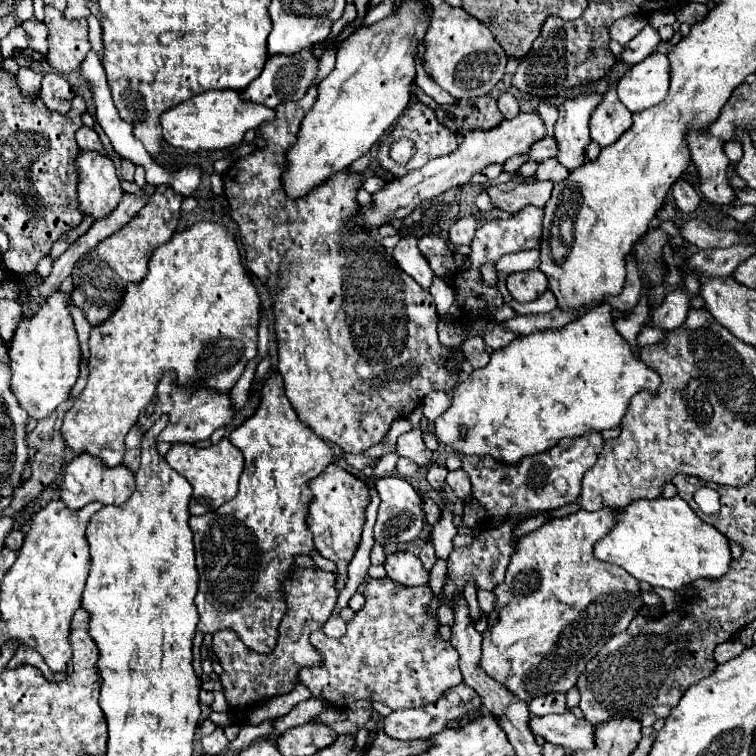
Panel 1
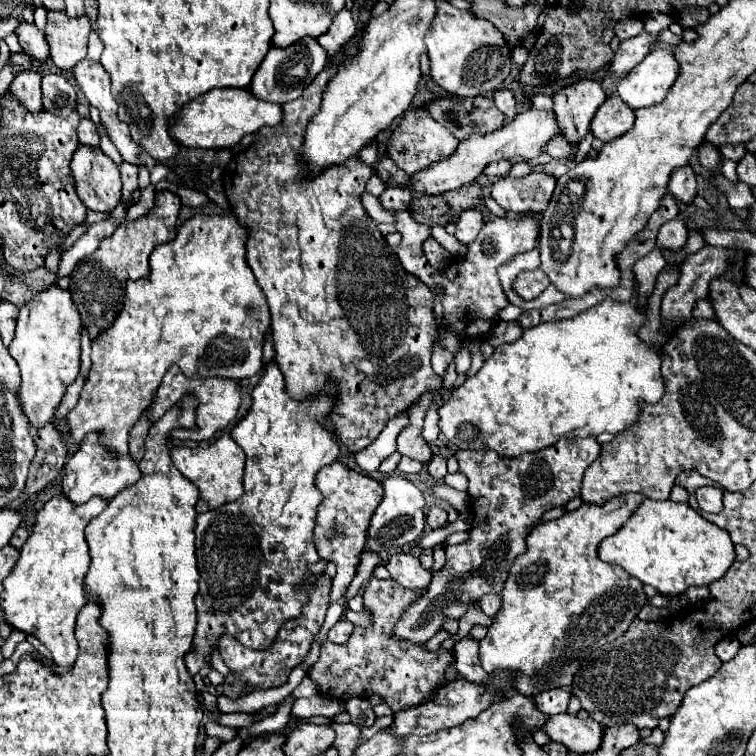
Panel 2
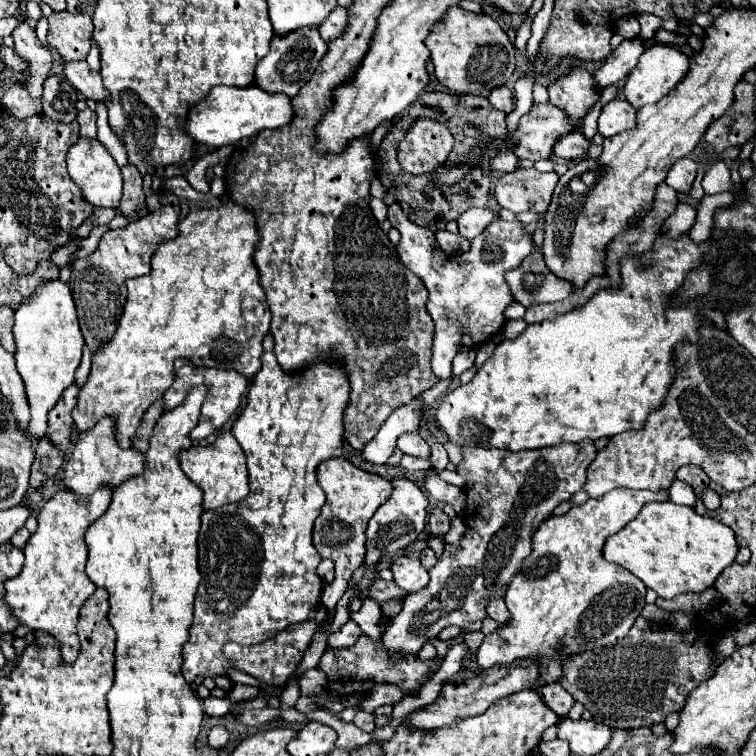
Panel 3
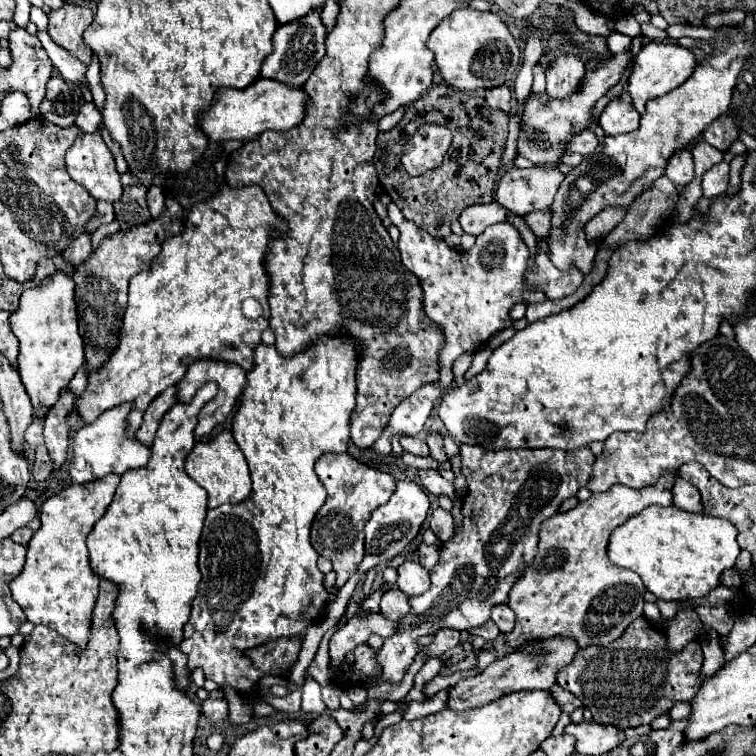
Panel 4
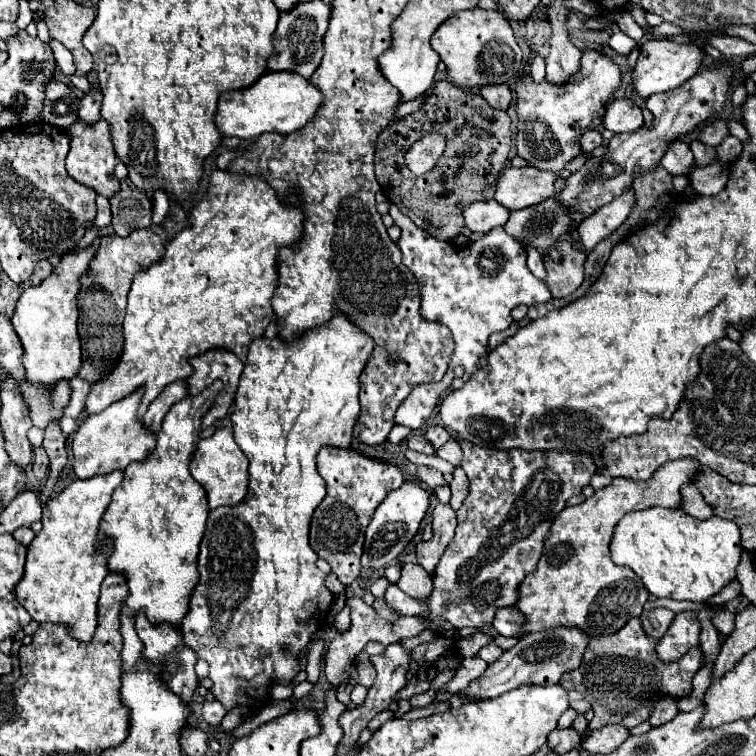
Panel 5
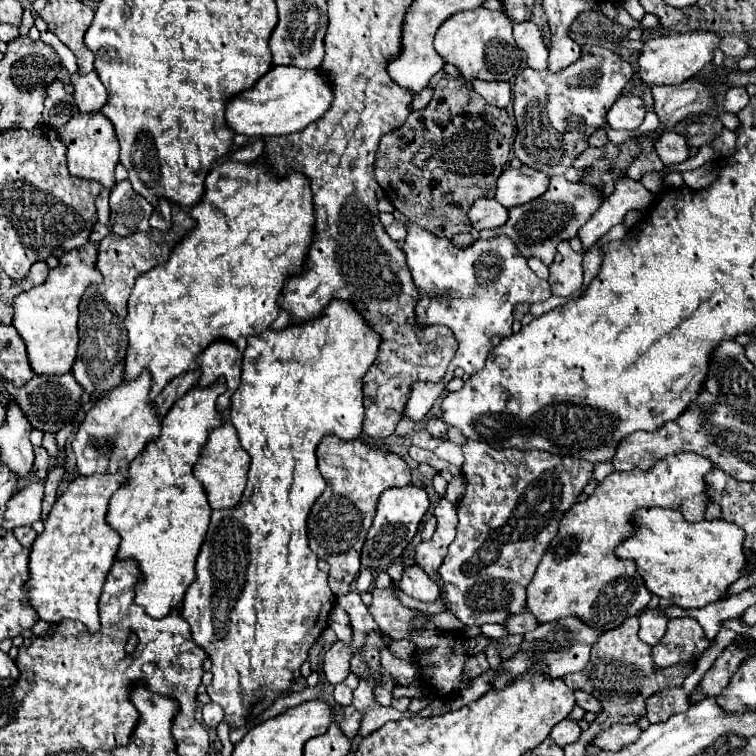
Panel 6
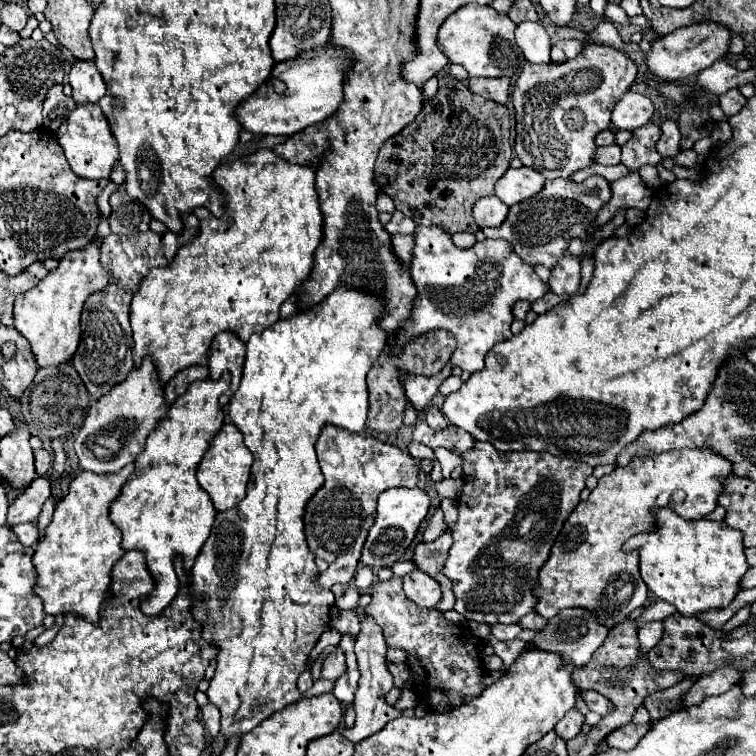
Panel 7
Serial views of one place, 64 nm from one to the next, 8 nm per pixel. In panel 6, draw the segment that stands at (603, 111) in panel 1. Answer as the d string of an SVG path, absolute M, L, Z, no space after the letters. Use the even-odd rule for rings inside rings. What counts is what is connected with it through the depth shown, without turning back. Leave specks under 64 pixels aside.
M624 94L608 110L606 124L614 130L636 130L646 116L646 106L638 96Z

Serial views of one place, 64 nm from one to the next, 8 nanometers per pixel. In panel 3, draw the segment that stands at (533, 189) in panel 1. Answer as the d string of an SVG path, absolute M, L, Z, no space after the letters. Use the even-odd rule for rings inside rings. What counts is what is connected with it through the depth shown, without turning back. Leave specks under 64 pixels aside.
M536 168L514 170L498 178L494 186L494 198L502 208L514 214L528 210L544 214L548 210L556 182L556 172L538 172Z

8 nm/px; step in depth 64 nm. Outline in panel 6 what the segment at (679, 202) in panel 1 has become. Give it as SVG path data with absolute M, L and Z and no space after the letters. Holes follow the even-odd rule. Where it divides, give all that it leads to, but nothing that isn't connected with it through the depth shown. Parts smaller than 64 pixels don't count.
M664 132L664 136L656 144L656 152L658 152L660 160L664 162L664 166L680 164L680 162L688 160L688 156L690 156L686 140L682 136L678 136L676 132Z

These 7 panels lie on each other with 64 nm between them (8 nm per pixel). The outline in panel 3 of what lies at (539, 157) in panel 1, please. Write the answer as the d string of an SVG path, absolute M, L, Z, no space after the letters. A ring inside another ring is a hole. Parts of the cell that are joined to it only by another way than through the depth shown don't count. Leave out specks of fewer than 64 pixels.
M570 132L554 144L552 152L554 152L554 156L560 156L560 158L582 158L586 154L588 146L590 146L590 142L584 138L582 132L578 132L578 134Z

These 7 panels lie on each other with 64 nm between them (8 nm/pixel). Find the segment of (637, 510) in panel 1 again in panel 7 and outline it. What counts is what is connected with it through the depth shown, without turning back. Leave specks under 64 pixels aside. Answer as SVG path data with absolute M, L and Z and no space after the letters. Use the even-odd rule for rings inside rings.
M654 508L652 512L658 520L658 524L654 524L654 530L632 536L622 548L624 552L638 550L640 574L648 590L656 598L674 604L682 616L694 616L696 612L710 610L710 608L726 608L734 600L734 596L740 592L738 582L742 580L744 572L750 568L744 556L744 546L742 546L744 534L736 528L728 528L724 522L712 522L706 518L688 522L680 518L672 508L660 508L660 510Z

